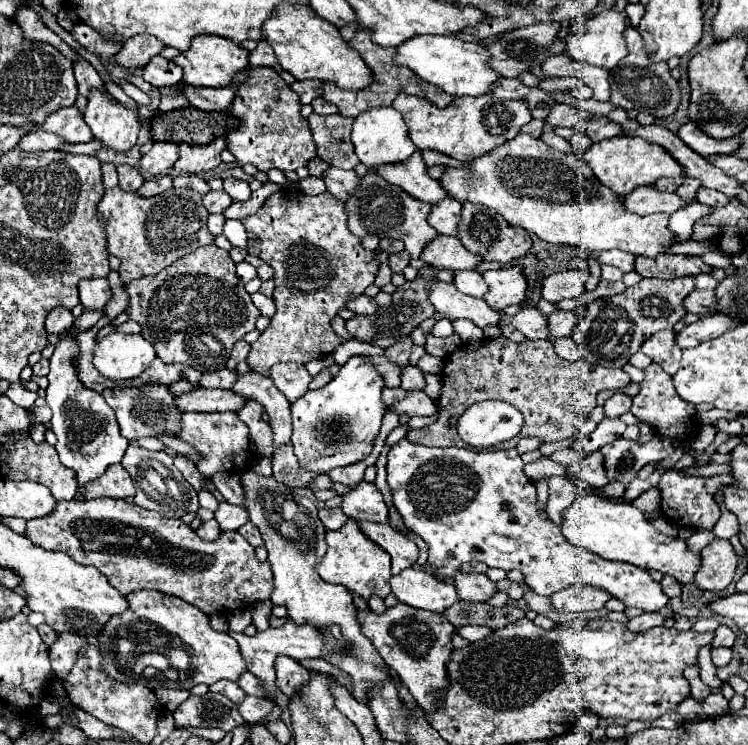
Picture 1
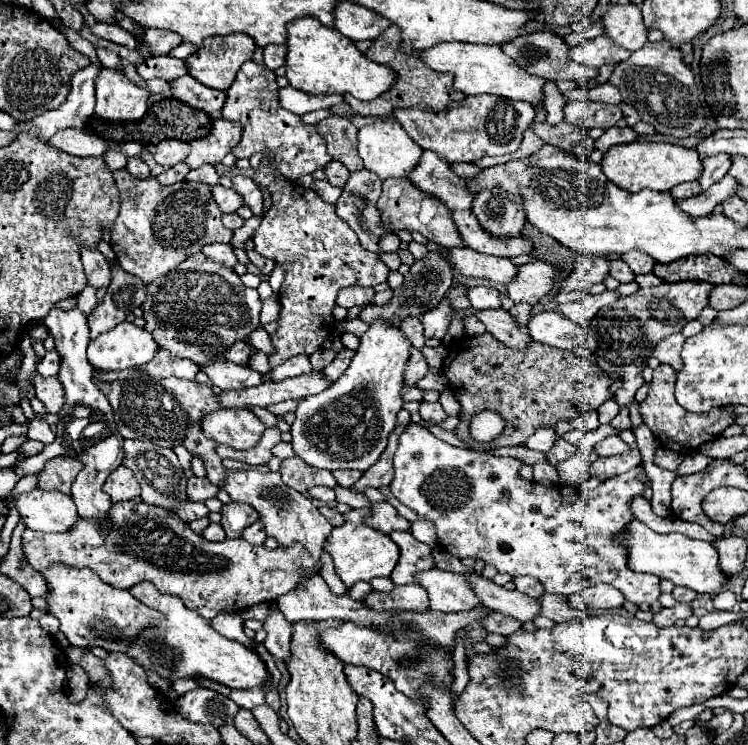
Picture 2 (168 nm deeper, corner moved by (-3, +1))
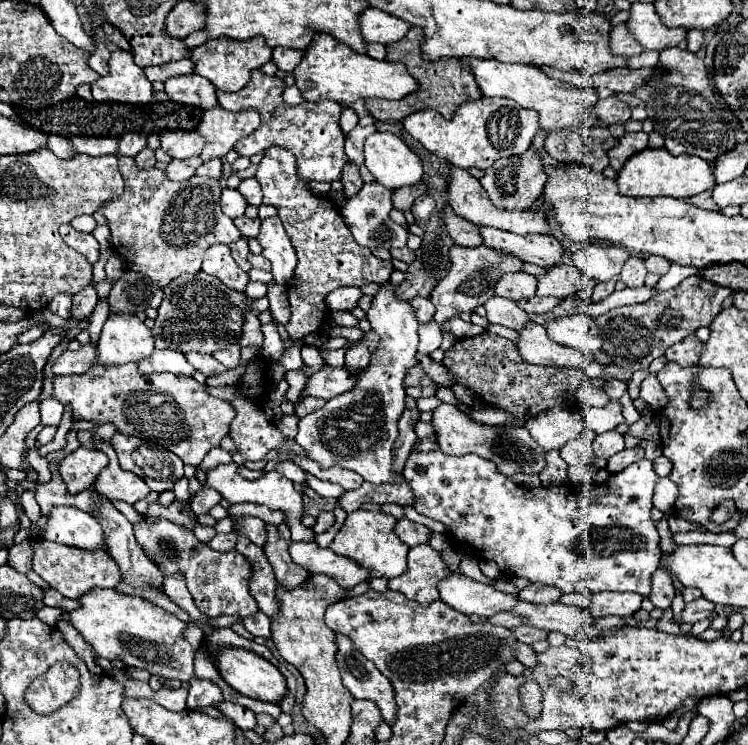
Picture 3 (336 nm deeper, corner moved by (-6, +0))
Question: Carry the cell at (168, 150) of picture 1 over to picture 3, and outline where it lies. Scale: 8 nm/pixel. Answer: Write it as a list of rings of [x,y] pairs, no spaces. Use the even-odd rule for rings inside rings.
[[[166,130],[160,134],[160,148],[170,158],[184,160],[184,158],[198,156],[202,152],[202,146],[204,146],[204,142],[198,132],[182,132],[182,130],[170,132],[170,130]]]

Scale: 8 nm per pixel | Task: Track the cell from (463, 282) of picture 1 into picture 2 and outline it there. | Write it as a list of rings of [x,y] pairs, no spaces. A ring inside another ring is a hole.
[[[475,285],[473,289],[469,289],[467,297],[475,309],[501,309],[499,291],[495,287]]]

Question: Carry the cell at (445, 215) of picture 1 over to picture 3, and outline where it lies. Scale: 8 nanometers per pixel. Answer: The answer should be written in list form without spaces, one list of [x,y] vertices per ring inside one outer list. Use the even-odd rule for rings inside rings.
[[[478,226],[482,234],[482,244],[504,254],[512,254],[522,262],[532,262],[542,268],[550,268],[560,264],[562,258],[562,244],[548,234],[514,234],[508,230],[492,228],[492,226]]]

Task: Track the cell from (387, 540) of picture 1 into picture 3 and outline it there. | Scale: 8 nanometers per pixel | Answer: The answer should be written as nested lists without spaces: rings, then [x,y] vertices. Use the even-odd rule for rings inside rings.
[[[428,544],[412,546],[408,552],[408,570],[388,580],[390,590],[398,590],[420,604],[438,600],[438,580],[450,574],[448,566],[440,558],[440,552]]]

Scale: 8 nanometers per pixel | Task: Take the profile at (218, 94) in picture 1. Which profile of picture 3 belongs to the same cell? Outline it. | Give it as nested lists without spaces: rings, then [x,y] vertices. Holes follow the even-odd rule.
[[[186,74],[186,76],[174,76],[164,82],[164,90],[170,96],[170,100],[186,106],[198,106],[198,108],[212,108],[218,106],[216,88],[198,74]]]

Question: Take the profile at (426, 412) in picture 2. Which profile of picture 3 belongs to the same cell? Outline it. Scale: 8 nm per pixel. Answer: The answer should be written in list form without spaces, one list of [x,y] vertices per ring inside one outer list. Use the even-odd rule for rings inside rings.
[[[440,404],[432,412],[432,426],[438,434],[438,444],[446,454],[464,456],[464,454],[478,454],[486,460],[492,460],[498,470],[506,476],[514,476],[518,472],[526,474],[540,474],[546,466],[544,450],[530,438],[526,428],[500,428],[500,426],[482,426],[472,422],[464,412],[460,412],[454,404]]]

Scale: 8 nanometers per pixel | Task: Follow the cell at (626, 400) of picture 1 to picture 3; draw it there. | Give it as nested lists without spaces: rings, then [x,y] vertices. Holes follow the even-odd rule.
[[[690,276],[682,280],[676,288],[652,296],[648,302],[614,308],[596,318],[600,336],[604,340],[602,350],[622,370],[630,370],[630,372],[648,370],[650,362],[662,356],[668,346],[694,334],[702,326],[710,326],[710,322],[722,310],[722,302],[730,294],[732,292],[724,286],[716,286],[698,276]]]

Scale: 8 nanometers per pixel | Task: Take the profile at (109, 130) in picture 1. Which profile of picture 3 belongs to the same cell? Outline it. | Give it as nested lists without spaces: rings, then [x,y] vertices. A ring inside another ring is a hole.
[[[114,50],[110,56],[110,72],[92,84],[92,96],[98,102],[124,102],[124,104],[148,104],[152,100],[152,84],[144,76],[144,70],[134,64],[132,54],[124,50]]]

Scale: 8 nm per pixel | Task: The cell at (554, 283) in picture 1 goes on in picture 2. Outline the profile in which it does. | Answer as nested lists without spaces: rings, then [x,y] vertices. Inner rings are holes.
[[[579,255],[573,273],[559,285],[561,291],[589,291],[591,285],[603,283],[609,275],[609,257],[593,257],[593,255]]]

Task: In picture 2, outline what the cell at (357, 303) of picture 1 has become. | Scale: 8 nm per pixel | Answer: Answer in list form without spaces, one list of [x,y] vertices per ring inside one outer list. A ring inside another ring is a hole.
[[[347,287],[347,289],[339,291],[335,303],[345,309],[351,309],[355,305],[369,305],[373,295],[375,295],[375,291],[371,287]]]

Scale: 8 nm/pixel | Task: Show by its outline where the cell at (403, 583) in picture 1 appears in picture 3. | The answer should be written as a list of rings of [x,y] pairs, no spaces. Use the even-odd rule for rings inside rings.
[[[450,572],[450,576],[438,582],[440,600],[466,616],[492,616],[502,610],[510,610],[516,596],[494,590],[488,584],[480,584],[460,572]]]

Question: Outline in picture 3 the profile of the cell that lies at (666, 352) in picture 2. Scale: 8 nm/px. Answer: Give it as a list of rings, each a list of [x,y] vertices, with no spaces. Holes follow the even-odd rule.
[[[692,334],[690,338],[684,338],[682,342],[670,346],[664,356],[670,362],[680,364],[682,368],[690,368],[690,366],[694,366],[698,362],[698,346],[702,346],[702,342]]]

